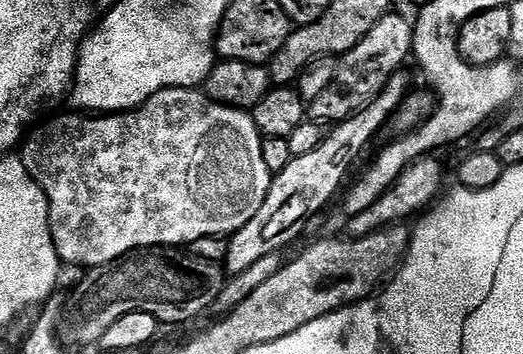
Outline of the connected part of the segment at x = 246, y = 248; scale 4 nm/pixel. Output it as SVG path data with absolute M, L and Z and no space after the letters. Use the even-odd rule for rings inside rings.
M407 72L394 74L384 85L384 90L364 109L360 109L353 117L333 124L327 130L325 139L310 151L310 155L294 157L281 173L275 174L272 186L266 195L266 203L258 207L258 215L246 223L237 233L227 238L228 253L223 264L229 274L241 273L258 263L258 259L266 259L266 255L280 253L283 245L288 245L292 237L288 232L295 225L303 223L307 217L315 215L332 201L336 192L341 192L345 184L344 176L352 169L352 164L360 157L360 152L376 137L376 132L384 124L393 120L396 108L404 102L410 92ZM340 184L341 189L340 189ZM340 189L340 190L339 190Z

